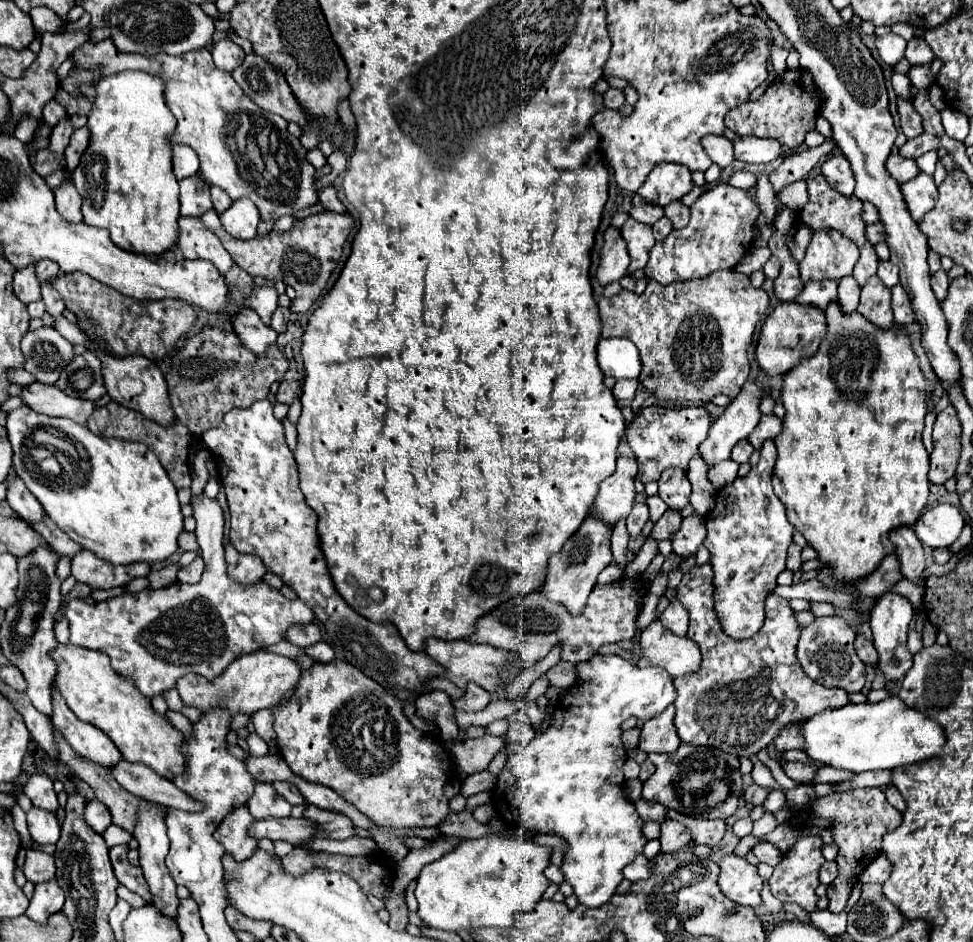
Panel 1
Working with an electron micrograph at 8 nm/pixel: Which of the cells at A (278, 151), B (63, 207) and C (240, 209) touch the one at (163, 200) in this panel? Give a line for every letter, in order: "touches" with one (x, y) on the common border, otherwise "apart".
A: touches (165, 93)
B: touches (80, 196)
C: apart

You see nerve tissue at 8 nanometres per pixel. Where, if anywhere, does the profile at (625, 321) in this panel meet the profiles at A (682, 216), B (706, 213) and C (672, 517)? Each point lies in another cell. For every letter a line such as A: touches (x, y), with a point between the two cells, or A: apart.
A: apart
B: touches (691, 278)
C: apart

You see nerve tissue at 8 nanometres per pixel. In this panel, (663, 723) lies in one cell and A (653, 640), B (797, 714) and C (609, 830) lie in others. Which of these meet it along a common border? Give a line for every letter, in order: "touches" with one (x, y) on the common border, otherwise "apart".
A: apart
B: touches (674, 723)
C: touches (660, 713)

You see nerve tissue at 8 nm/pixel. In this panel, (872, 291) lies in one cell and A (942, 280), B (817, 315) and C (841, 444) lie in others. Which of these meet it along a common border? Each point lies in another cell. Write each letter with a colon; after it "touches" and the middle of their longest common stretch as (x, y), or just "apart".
A: apart
B: apart
C: touches (872, 323)

